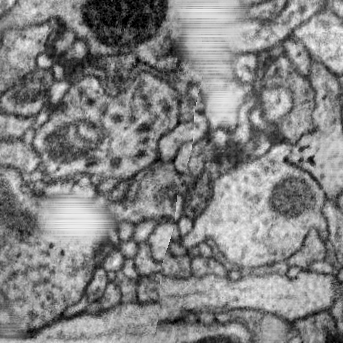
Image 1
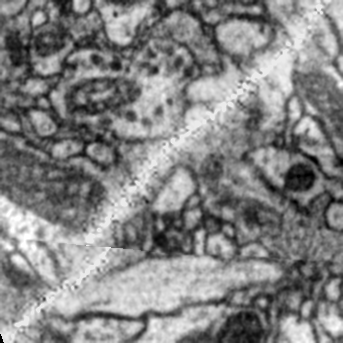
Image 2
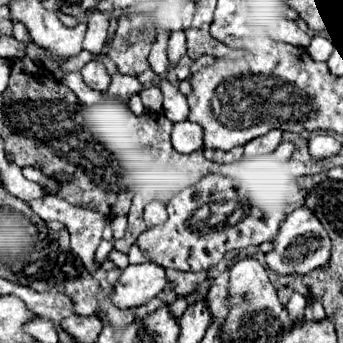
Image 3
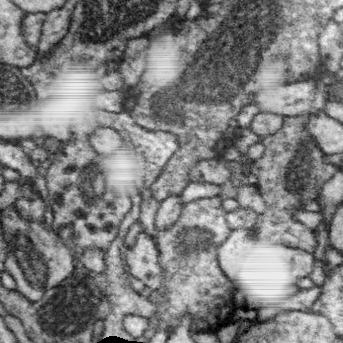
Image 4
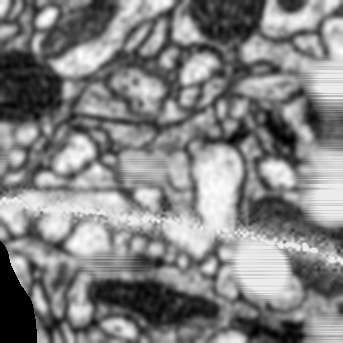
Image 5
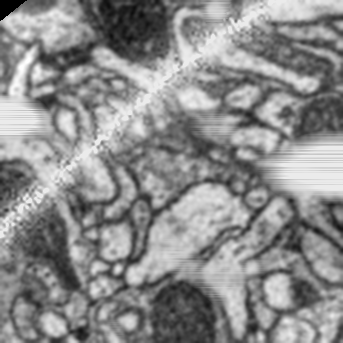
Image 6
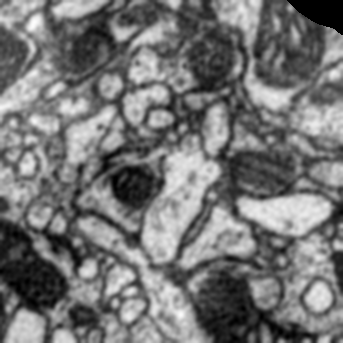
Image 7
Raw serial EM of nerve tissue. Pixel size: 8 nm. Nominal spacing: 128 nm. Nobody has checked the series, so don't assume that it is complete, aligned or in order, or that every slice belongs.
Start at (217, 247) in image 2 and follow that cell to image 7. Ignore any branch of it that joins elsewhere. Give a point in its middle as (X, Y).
(131, 310)

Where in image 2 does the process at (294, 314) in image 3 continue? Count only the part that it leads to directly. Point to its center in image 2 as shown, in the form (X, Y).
(80, 3)

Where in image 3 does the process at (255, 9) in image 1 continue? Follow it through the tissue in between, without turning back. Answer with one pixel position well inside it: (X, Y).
(86, 328)

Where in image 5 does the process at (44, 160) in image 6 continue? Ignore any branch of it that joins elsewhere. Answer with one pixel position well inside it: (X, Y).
(138, 247)

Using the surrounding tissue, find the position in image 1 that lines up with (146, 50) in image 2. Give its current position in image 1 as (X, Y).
(143, 93)

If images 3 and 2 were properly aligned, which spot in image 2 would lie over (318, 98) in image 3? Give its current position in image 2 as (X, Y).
(0, 177)

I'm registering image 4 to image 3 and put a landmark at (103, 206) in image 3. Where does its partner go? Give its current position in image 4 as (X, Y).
(133, 88)

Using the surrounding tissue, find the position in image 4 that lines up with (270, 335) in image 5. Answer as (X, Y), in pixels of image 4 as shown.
(331, 82)

